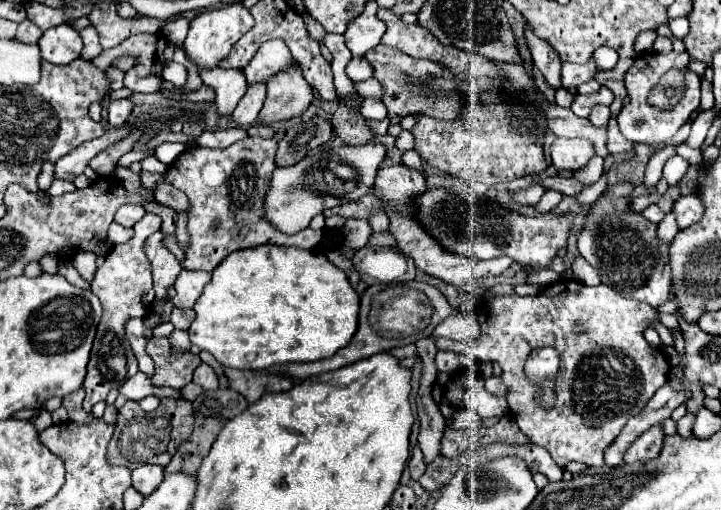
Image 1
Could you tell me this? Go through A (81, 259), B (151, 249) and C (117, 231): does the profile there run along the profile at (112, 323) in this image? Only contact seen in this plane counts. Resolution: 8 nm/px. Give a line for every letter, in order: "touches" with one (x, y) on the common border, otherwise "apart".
A: touches (94, 274)
B: touches (149, 261)
C: touches (127, 239)

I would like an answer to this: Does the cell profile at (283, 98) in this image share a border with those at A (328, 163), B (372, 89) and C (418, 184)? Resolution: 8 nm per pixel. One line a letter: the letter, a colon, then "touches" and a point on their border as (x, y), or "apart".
A: apart
B: apart
C: apart

